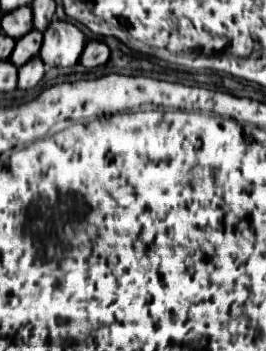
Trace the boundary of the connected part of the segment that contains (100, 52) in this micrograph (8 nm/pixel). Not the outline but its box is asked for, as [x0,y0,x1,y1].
[80,41,110,67]

